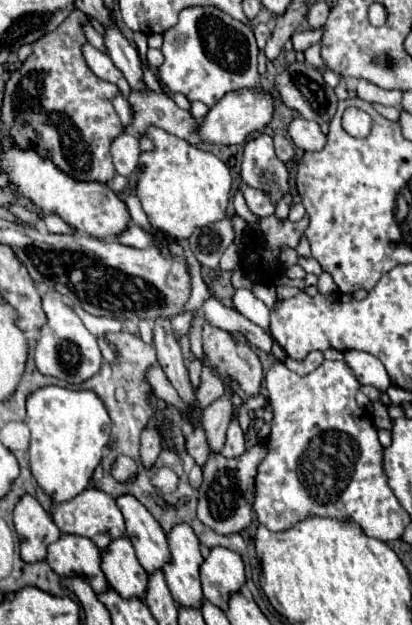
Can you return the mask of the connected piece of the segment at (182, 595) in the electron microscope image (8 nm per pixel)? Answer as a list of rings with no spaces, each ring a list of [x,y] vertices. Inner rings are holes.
[[[180,523],[168,533],[168,543],[172,551],[172,563],[164,565],[162,571],[172,597],[180,607],[200,609],[204,603],[200,587],[200,565],[204,563],[200,541],[190,525]]]

